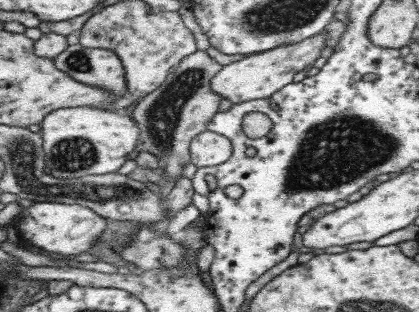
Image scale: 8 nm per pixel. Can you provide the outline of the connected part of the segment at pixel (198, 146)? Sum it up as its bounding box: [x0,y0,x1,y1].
[190,131,232,169]

